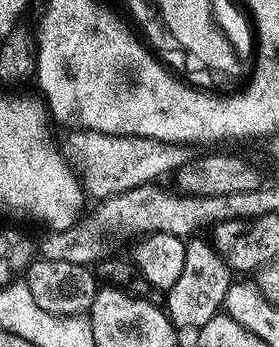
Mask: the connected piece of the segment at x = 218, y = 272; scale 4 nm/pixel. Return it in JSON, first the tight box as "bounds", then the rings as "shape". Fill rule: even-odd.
{"bounds":[163,239,231,331],"shape":[[[193,239],[186,244],[185,258],[183,259],[183,271],[175,287],[167,290],[166,301],[163,308],[169,315],[169,320],[177,326],[178,330],[193,329],[199,331],[211,319],[222,312],[225,304],[225,296],[231,284],[231,270],[229,264],[217,253],[212,244],[206,240]]]}

